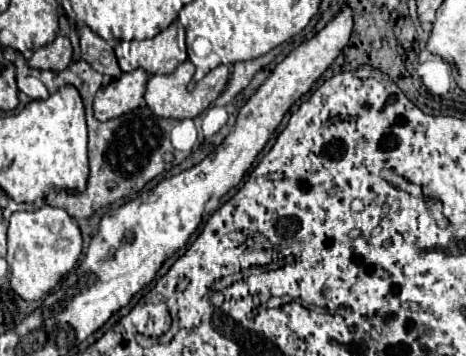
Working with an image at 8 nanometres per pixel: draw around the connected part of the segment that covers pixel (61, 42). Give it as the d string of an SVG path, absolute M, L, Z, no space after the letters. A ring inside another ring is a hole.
M58 35L52 43L40 47L30 57L30 67L34 69L48 69L48 71L62 71L70 65L72 59L72 45L66 35Z

